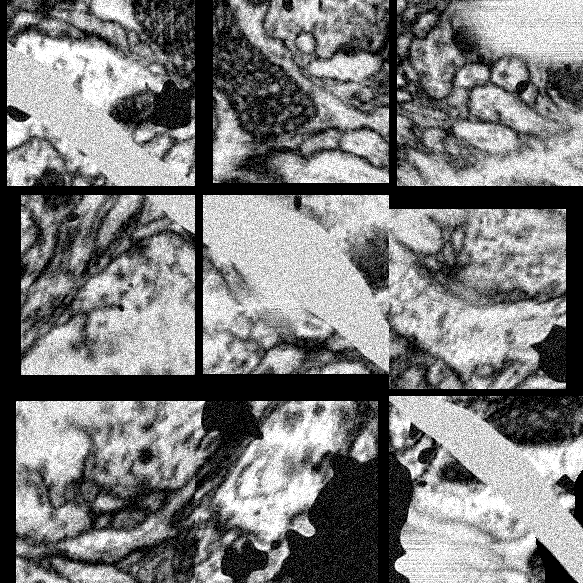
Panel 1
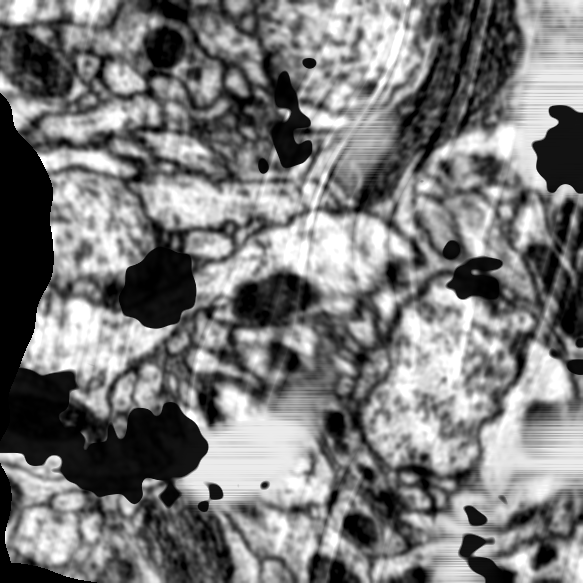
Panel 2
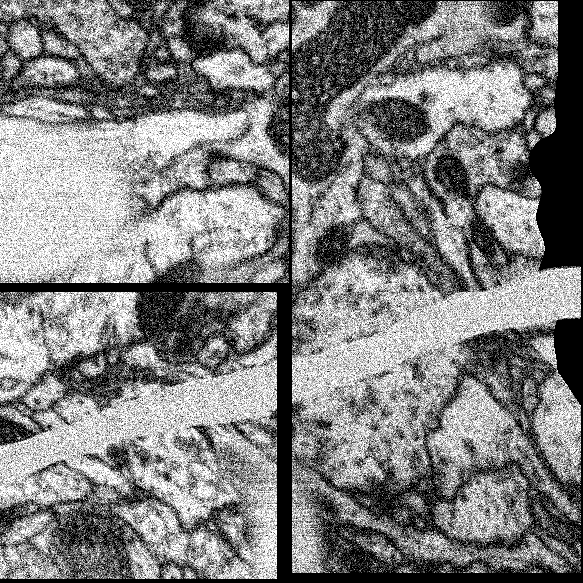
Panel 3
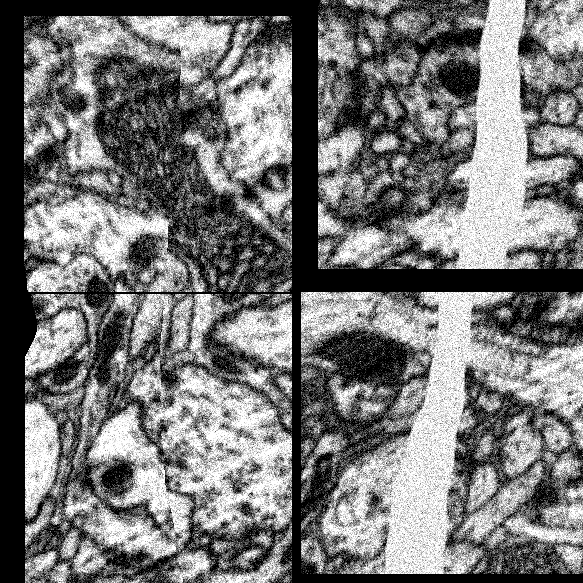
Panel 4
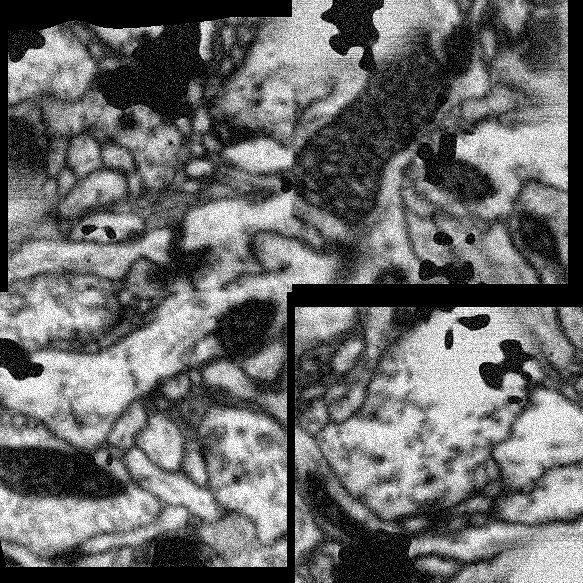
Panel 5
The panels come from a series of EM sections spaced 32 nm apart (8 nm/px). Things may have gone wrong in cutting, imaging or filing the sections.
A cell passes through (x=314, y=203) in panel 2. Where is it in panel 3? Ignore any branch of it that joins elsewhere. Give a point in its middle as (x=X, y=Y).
(x=270, y=184)

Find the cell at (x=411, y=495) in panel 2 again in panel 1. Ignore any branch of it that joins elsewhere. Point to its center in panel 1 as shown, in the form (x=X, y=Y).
(x=129, y=518)

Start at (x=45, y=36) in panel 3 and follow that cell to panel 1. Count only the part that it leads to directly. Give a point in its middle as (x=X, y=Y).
(x=477, y=74)

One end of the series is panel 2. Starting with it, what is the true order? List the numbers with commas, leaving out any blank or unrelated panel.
2, 4, 1, 5, 3

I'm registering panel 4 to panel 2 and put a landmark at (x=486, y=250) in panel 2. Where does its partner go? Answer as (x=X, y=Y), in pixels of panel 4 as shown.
(x=156, y=313)

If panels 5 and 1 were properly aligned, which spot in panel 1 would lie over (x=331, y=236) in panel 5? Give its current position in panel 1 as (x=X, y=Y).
(x=290, y=151)

